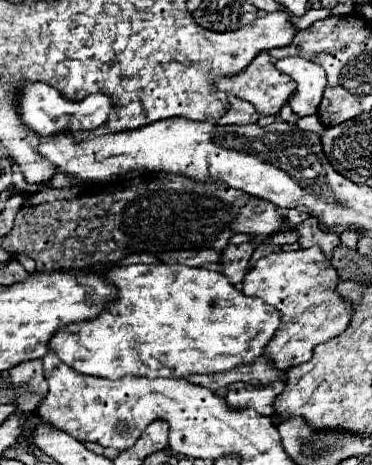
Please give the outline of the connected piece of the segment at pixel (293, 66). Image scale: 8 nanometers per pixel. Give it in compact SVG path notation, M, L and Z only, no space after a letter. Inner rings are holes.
M299 56L281 58L279 62L275 62L275 66L297 82L297 90L289 102L291 110L301 118L317 114L319 102L323 98L323 90L327 86L323 68L315 62L299 58Z

